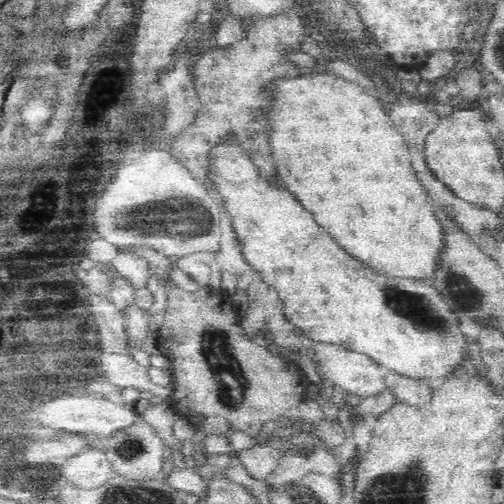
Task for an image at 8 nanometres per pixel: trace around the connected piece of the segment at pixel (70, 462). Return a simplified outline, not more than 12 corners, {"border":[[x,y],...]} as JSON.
{"border":[[88,448],[58,472],[82,488],[104,484],[114,472],[107,454]]}

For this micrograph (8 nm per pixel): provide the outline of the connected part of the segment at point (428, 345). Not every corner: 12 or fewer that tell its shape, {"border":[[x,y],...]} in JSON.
{"border":[[236,136],[208,152],[243,259],[310,343],[438,378],[432,284],[348,254]]}

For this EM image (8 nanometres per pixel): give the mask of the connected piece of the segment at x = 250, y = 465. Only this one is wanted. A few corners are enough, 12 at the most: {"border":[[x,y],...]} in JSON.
{"border":[[281,444],[235,452],[248,476],[264,481],[279,465]]}

